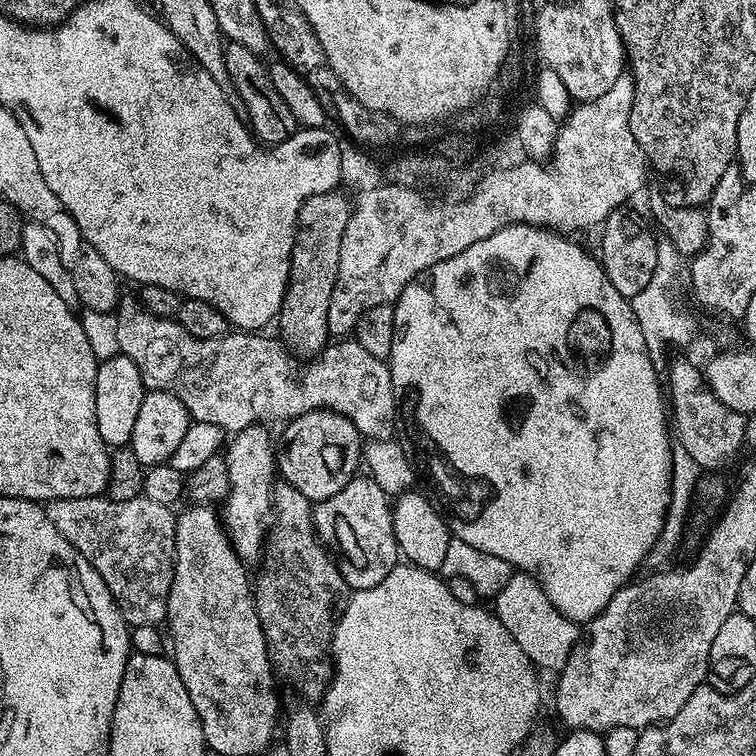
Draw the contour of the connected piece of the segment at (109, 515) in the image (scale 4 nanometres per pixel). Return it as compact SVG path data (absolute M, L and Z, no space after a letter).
M101 494L91 496L90 498L58 498L57 500L49 500L46 504L46 511L50 522L54 522L54 526L58 526L62 538L66 538L66 542L70 542L70 546L74 546L74 550L78 554L82 554L82 558L86 558L86 562L90 562L90 566L94 566L94 570L98 570L102 582L106 582L106 590L110 590L110 594L114 598L122 618L129 626L132 628L137 628L138 626L160 626L167 621L168 591L172 585L172 571L174 570L174 558L176 557L177 517L177 513L169 505L162 502L150 502L150 498L146 498L143 494L138 498L130 498L130 502L114 502L108 499L107 495Z

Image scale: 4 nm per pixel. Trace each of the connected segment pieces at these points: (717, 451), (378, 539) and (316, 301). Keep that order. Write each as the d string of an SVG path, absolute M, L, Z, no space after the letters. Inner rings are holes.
M676 360L670 364L667 365L666 392L670 397L670 420L674 425L675 439L702 470L720 470L716 468L730 463L736 451L745 447L745 413L736 412L730 406L718 402L718 398L708 388L703 371L699 367L695 368L690 361Z
M367 474L357 475L338 494L319 501L312 509L312 521L316 535L329 549L336 548L335 555L342 561L340 573L349 589L373 588L394 570L401 559L401 550L396 544L393 505L382 486Z
M333 190L313 192L298 210L288 289L278 317L279 335L297 357L315 357L329 343L330 298L338 278L338 258L342 258L342 234L346 234L353 207L351 199L347 200L340 190Z

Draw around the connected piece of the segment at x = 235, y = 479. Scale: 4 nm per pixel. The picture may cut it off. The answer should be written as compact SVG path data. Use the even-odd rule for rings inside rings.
M263 423L251 424L235 433L227 441L226 459L230 474L228 497L222 501L222 519L238 558L245 562L259 561L264 551L264 541L274 515L272 486L277 483L274 436L267 432Z

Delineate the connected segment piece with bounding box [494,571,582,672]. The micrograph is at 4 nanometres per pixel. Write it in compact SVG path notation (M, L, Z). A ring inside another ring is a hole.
M515 571L510 581L494 598L494 615L502 626L513 635L518 646L525 651L532 664L539 669L561 672L569 661L569 656L582 635L581 627L575 621L568 620L547 598L541 584L525 572Z

